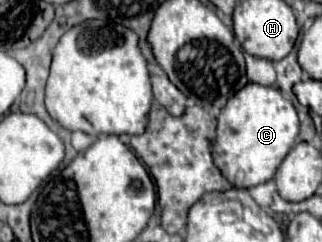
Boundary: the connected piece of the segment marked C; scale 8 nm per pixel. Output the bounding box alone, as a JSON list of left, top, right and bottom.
[211,83,299,189]

